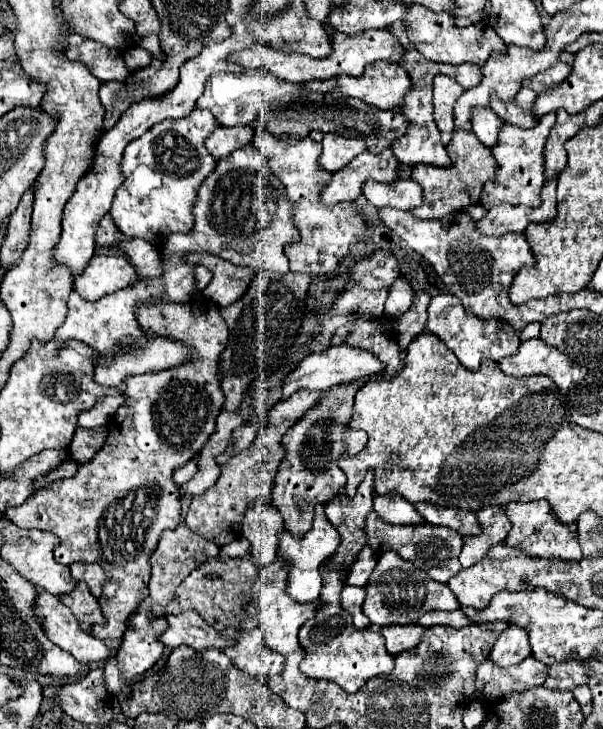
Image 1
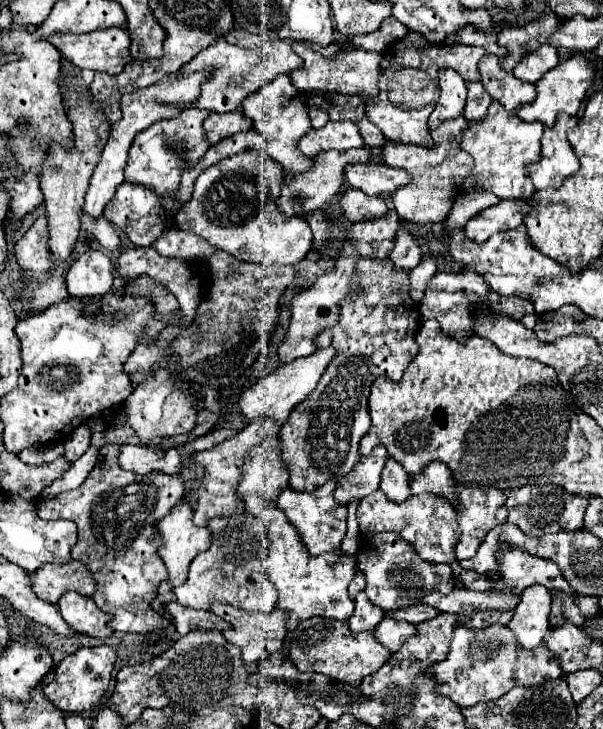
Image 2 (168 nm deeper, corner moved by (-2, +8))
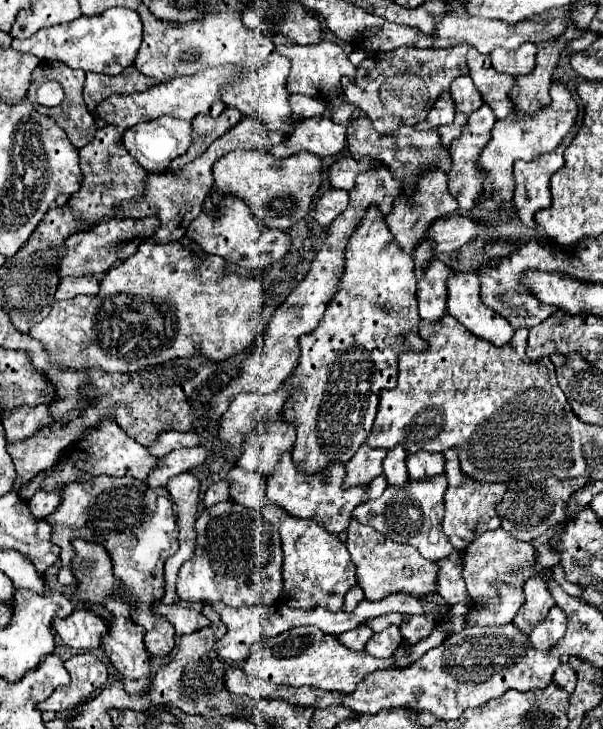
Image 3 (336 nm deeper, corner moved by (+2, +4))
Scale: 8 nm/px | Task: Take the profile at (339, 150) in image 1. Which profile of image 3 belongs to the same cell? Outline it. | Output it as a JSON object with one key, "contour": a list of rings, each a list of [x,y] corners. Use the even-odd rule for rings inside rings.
{"contour":[[[324,112],[322,116],[300,120],[292,130],[288,142],[272,146],[270,152],[282,158],[306,150],[326,158],[340,154],[344,148],[346,148],[346,128],[342,124],[332,122],[332,118],[328,118],[328,112]]]}

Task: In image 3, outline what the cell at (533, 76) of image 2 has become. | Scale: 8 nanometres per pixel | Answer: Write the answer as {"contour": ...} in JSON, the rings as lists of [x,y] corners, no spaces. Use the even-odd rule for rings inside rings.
{"contour":[[[524,42],[518,50],[492,50],[492,66],[510,76],[530,74],[536,64],[536,44]]]}

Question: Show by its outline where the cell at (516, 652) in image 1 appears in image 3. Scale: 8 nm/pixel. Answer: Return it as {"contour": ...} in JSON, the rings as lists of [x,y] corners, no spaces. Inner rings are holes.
{"contour":[[[536,576],[536,578],[528,578],[526,584],[524,584],[524,596],[526,596],[526,602],[524,606],[520,608],[520,614],[514,618],[514,624],[530,634],[532,628],[548,614],[548,610],[556,604],[548,586],[546,586],[546,580],[542,576]]]}

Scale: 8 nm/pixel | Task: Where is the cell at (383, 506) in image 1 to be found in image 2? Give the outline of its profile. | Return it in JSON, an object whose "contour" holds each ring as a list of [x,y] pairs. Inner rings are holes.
{"contour":[[[388,458],[384,470],[382,470],[382,492],[388,496],[392,502],[404,502],[404,498],[412,496],[410,486],[408,486],[408,474],[406,470],[392,458]]]}

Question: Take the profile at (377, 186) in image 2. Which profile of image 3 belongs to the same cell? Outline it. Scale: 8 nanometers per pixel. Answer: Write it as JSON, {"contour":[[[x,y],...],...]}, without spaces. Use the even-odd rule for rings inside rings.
{"contour":[[[342,156],[338,158],[326,172],[328,172],[328,182],[332,188],[336,190],[352,190],[354,188],[354,178],[358,172],[368,170],[372,164],[378,164],[376,160],[368,162],[368,160],[354,160],[350,156]]]}

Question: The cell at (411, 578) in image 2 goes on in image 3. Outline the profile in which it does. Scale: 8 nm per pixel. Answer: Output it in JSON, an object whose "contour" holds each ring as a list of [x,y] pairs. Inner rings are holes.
{"contour":[[[352,518],[348,526],[348,540],[346,546],[352,554],[352,560],[356,564],[356,578],[358,586],[364,590],[366,600],[380,600],[388,594],[396,592],[410,592],[416,596],[436,592],[436,576],[438,576],[438,564],[430,562],[420,556],[420,552],[408,544],[398,544],[380,532],[376,532],[372,526],[360,524],[356,518]]]}

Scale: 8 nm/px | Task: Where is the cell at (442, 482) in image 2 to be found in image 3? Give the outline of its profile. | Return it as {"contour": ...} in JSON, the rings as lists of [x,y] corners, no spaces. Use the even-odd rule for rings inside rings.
{"contour":[[[420,450],[408,456],[406,466],[412,480],[424,476],[436,476],[444,472],[444,454],[424,454],[424,450]]]}

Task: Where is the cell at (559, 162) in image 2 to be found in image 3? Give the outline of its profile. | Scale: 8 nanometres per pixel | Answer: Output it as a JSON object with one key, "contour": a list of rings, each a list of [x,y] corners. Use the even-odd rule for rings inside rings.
{"contour":[[[560,144],[552,154],[536,158],[532,162],[516,162],[514,178],[516,192],[514,204],[520,220],[528,228],[536,228],[534,214],[550,206],[550,176],[564,166],[564,144]]]}

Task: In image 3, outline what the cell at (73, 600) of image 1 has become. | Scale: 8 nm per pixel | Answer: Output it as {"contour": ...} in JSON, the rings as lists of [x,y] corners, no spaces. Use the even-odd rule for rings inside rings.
{"contour":[[[84,608],[74,610],[68,618],[56,618],[52,622],[52,628],[66,646],[82,650],[98,648],[104,630],[108,630],[106,622],[100,616]]]}

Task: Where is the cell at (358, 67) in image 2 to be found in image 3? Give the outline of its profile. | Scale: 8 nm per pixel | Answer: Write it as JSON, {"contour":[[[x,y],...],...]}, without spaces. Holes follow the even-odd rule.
{"contour":[[[276,34],[272,38],[276,50],[290,58],[292,62],[292,70],[288,76],[288,92],[290,94],[306,94],[312,98],[324,98],[328,92],[332,92],[336,86],[340,86],[342,76],[354,76],[356,68],[348,62],[348,56],[344,52],[342,46],[338,46],[336,42],[330,40],[320,40],[318,44],[308,44],[308,46],[300,46],[296,42],[292,42],[290,38],[284,38],[282,34]]]}

